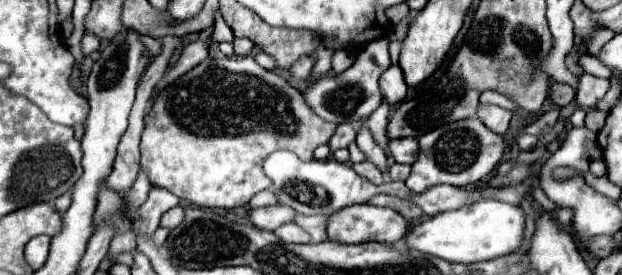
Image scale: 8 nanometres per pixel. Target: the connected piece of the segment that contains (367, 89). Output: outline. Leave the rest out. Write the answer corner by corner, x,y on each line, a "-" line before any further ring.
378,38
372,44
368,44
364,50
360,50
360,56
356,56
356,62
344,70
338,76
322,76
316,82
308,84
304,90
304,98
308,106
324,120
342,124
342,122
360,122
368,118
380,104
382,94
378,88
380,74
390,66
388,56
388,38

